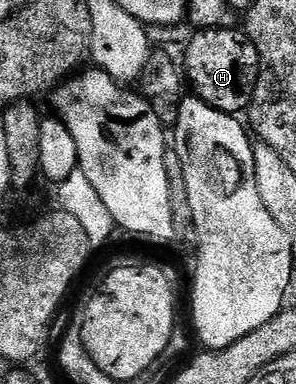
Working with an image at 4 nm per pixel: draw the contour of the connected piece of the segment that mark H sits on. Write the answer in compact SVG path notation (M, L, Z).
M215 28L214 30L200 30L196 37L188 44L184 52L184 64L182 60L182 72L186 77L189 89L200 99L204 100L219 112L240 114L252 103L252 90L256 86L258 75L258 57L256 49L248 43L247 39L239 31L230 28Z

